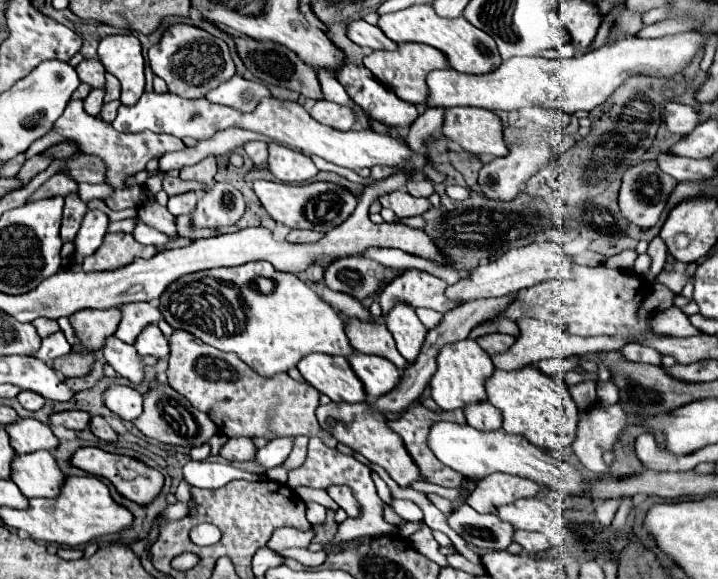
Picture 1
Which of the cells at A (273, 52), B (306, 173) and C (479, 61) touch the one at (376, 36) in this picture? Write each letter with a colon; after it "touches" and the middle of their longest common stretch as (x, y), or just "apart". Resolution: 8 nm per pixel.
A: apart
B: apart
C: touches (386, 35)

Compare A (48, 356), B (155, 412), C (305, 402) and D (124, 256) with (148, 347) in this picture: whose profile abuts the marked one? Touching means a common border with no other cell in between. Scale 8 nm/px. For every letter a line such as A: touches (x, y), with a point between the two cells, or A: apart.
A: apart
B: apart
C: touches (169, 349)
D: apart

